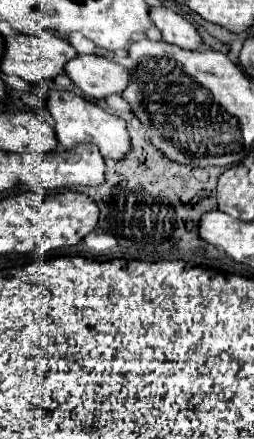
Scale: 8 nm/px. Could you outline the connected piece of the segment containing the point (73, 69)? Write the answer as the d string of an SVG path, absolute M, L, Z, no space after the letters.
M80 55L66 67L68 77L92 99L102 101L110 95L122 95L130 83L130 73L122 65L100 57Z

